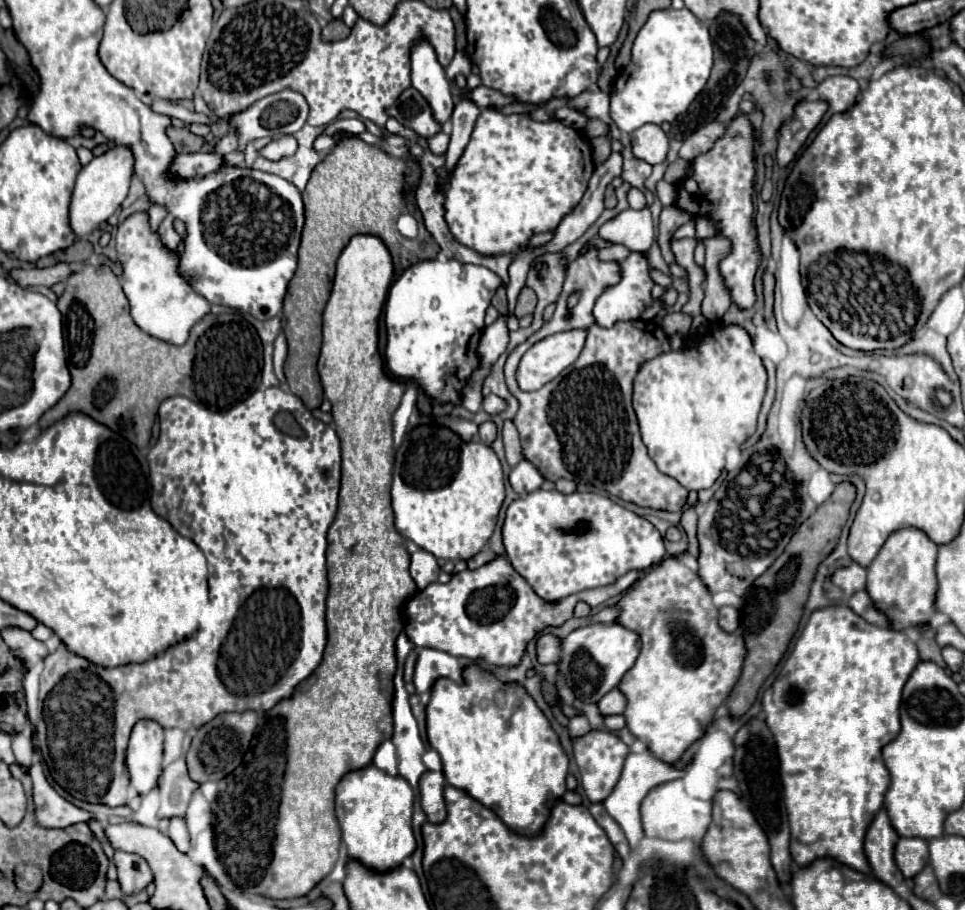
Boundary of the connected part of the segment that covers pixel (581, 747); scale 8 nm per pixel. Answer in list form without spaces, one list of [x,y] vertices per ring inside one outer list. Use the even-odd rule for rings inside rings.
[[[589,731],[587,735],[573,739],[573,753],[579,765],[579,773],[581,773],[581,783],[583,789],[589,797],[591,803],[601,803],[609,791],[613,791],[619,775],[621,775],[621,767],[625,761],[625,755],[629,753],[629,747],[613,733],[609,731]]]

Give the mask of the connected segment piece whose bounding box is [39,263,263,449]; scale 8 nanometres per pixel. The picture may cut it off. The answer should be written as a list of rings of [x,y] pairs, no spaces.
[[[89,263],[69,275],[57,307],[63,315],[71,387],[55,409],[51,407],[39,419],[43,429],[69,411],[83,411],[145,449],[163,399],[185,395],[211,411],[227,411],[261,387],[263,345],[255,327],[239,311],[205,315],[193,325],[185,345],[173,345],[141,331],[129,313],[119,277],[105,265]]]

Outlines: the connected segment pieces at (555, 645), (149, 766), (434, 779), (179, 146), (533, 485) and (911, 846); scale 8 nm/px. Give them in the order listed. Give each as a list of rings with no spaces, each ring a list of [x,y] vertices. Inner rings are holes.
[[[543,633],[541,637],[537,637],[535,649],[537,649],[537,661],[541,665],[561,661],[561,639],[553,633]]]
[[[139,719],[131,731],[129,747],[127,747],[127,769],[131,773],[131,785],[139,795],[147,795],[161,775],[161,759],[163,759],[163,727],[151,719]]]
[[[425,771],[419,779],[421,807],[427,815],[427,821],[431,823],[441,823],[447,815],[443,801],[443,785],[445,785],[445,777],[441,771]]]
[[[167,127],[167,135],[177,153],[199,153],[205,145],[205,137],[193,135],[187,127],[183,127],[183,129]]]
[[[523,459],[509,475],[509,481],[511,481],[511,487],[515,489],[515,493],[531,493],[535,489],[541,487],[543,483],[543,477],[541,473],[537,471],[537,467],[533,463],[529,463],[527,459]]]
[[[901,837],[895,847],[895,861],[905,877],[915,877],[917,873],[923,871],[923,867],[929,861],[927,841],[919,837],[913,837],[913,839]]]

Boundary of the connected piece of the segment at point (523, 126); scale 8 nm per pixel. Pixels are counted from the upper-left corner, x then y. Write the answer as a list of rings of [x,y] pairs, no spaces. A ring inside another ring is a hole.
[[[483,109],[477,123],[475,123],[475,129],[471,133],[471,139],[463,151],[463,155],[459,157],[455,169],[451,171],[449,175],[449,183],[445,185],[445,221],[449,225],[449,231],[453,235],[453,239],[485,257],[495,257],[495,255],[513,255],[513,253],[519,253],[523,247],[529,245],[531,237],[535,233],[545,233],[545,231],[555,231],[557,225],[561,223],[561,219],[565,215],[569,215],[581,201],[583,193],[587,191],[587,185],[589,185],[589,179],[591,179],[591,171],[593,171],[593,163],[591,163],[591,151],[589,151],[589,141],[587,137],[581,137],[579,131],[575,131],[573,127],[567,127],[563,125],[559,119],[551,119],[551,121],[535,121],[531,119],[527,113],[521,113],[521,115],[505,115],[497,109]]]

